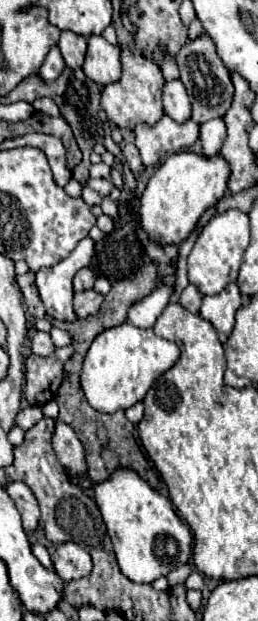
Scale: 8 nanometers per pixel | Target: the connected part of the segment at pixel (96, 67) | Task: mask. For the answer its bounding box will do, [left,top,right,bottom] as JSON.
[83,36,121,86]

